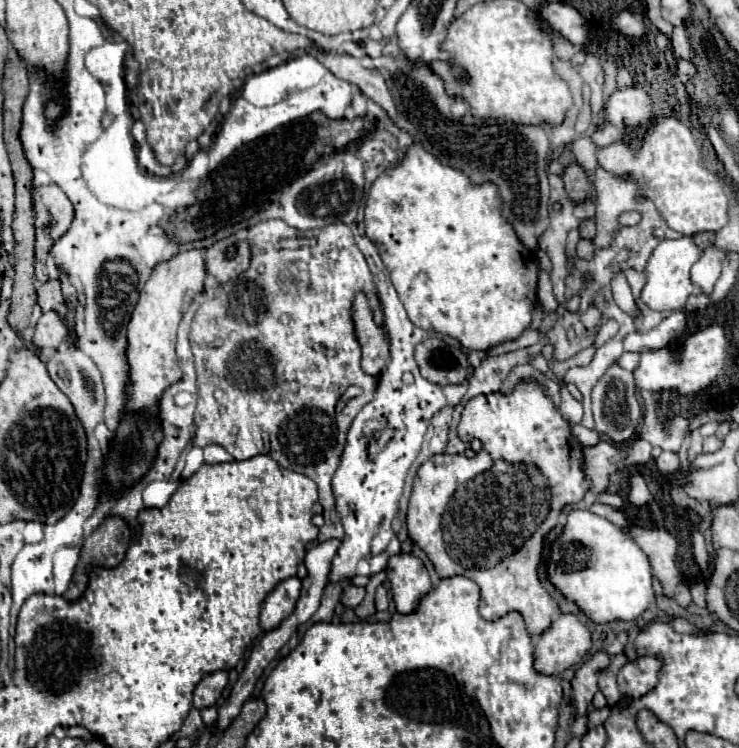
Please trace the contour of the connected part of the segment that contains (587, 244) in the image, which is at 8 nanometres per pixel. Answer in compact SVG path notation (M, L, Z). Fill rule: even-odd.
M580 239L576 251L578 251L580 259L592 259L592 255L594 255L596 249L594 249L594 243L590 239Z

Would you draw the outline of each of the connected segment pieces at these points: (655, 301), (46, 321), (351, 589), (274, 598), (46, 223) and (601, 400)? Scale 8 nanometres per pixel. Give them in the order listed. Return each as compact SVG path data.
M692 237L662 239L654 249L646 265L646 287L642 291L642 301L654 311L678 311L684 307L686 299L694 293L694 283L690 283L690 267L698 261L702 251L696 247Z
M48 311L38 319L32 343L38 349L58 349L58 345L66 339L66 333L66 323L54 311Z
M348 585L342 593L342 603L348 607L356 607L360 601L364 599L364 587L356 587L356 585Z
M290 577L278 583L274 591L266 597L266 603L262 605L262 611L260 611L260 625L266 631L278 627L278 623L282 623L294 611L300 595L300 587L302 587L300 579Z
M54 183L34 187L32 205L36 219L36 251L48 253L52 243L68 231L74 209L64 191Z
M620 365L608 367L606 375L592 389L592 411L596 421L596 431L606 433L616 445L624 445L638 437L638 427L642 423L642 409L636 397L636 385L632 371L622 369Z

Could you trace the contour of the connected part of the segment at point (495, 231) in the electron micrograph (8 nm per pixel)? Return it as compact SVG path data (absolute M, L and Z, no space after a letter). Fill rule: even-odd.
M414 143L406 151L404 161L400 161L394 169L382 173L374 181L374 185L370 189L370 197L366 201L366 219L364 221L366 221L366 235L376 243L378 253L390 271L390 279L398 291L398 297L402 299L402 305L406 307L406 313L414 325L418 325L422 329L434 329L438 333L446 333L446 335L458 339L466 349L480 349L480 351L486 351L502 341L516 339L530 325L530 319L532 319L530 311L536 303L536 279L538 279L540 269L538 269L536 255L530 255L530 251L518 241L514 229L508 223L504 223L504 219L500 215L500 197L498 197L496 185L484 183L484 185L472 187L468 177L462 171L456 171L452 167L438 163L422 145Z

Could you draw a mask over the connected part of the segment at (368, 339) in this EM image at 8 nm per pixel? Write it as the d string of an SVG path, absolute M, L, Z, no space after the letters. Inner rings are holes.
M358 293L354 299L354 331L362 347L362 369L368 375L378 375L384 369L388 357L388 341L380 325L376 325L368 297Z

